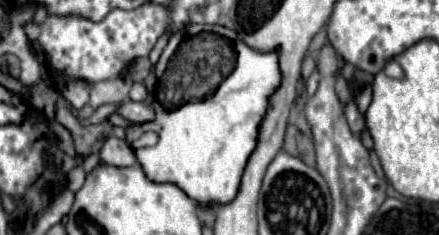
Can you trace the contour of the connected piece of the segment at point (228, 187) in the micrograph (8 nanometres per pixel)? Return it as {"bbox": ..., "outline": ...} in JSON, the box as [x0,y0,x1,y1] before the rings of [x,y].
{"bbox":[126,41,280,206],"outline":[[[235,41],[236,68],[222,80],[220,88],[208,98],[166,110],[156,104],[156,120],[152,124],[131,124],[126,129],[129,144],[146,130],[158,133],[154,146],[136,148],[136,158],[152,182],[172,182],[180,186],[192,200],[202,206],[228,202],[236,196],[244,164],[256,148],[258,124],[266,112],[266,100],[280,84],[276,52],[256,52]]]}

